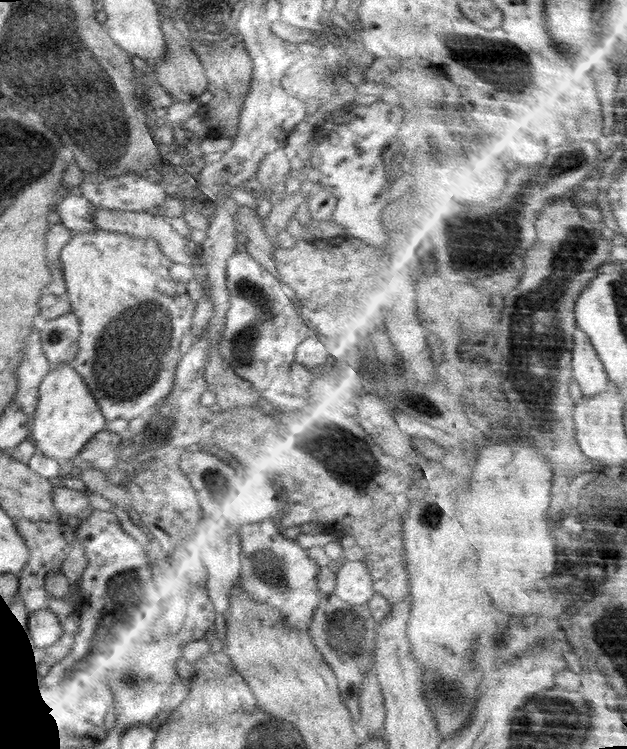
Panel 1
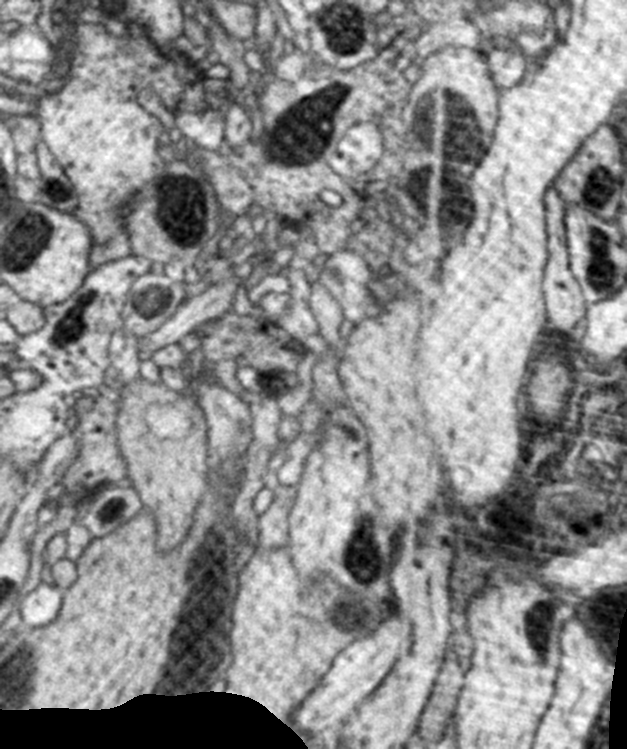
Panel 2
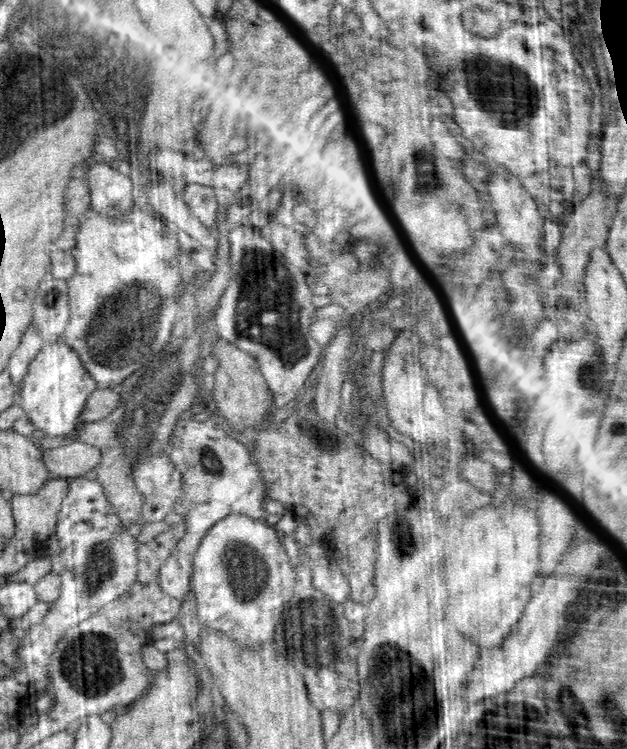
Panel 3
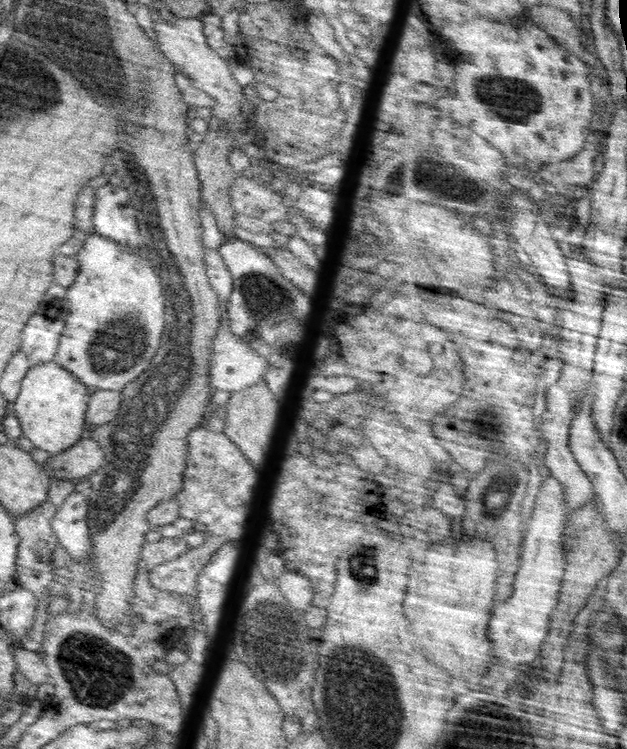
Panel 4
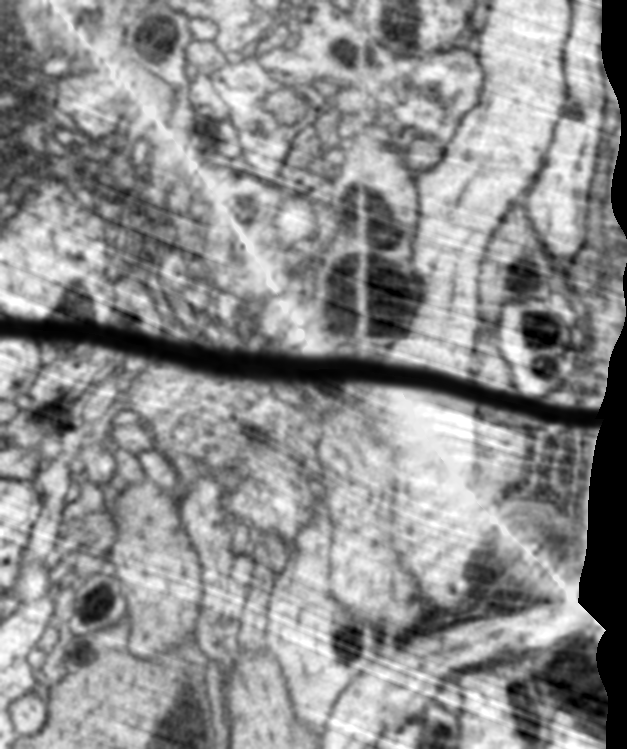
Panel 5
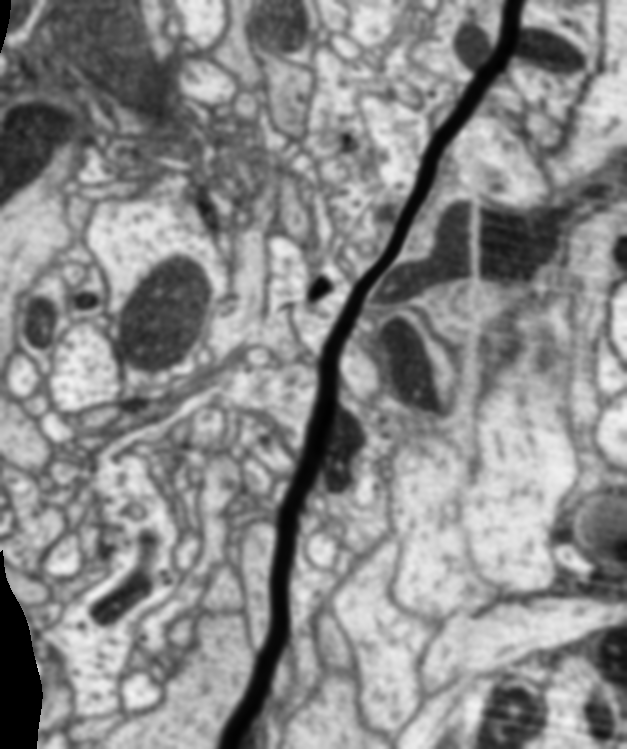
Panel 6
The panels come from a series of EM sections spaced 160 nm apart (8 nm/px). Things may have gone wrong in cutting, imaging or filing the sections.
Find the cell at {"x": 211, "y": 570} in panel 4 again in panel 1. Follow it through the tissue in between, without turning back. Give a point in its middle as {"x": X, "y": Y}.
{"x": 277, "y": 571}

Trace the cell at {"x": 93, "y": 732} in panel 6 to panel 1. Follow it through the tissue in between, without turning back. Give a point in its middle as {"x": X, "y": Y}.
{"x": 146, "y": 682}

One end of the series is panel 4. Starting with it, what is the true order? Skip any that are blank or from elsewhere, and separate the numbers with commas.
4, 3, 1, 6, 5, 2

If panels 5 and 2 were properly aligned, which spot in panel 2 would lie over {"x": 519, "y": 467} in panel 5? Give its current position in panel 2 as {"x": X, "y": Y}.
{"x": 564, "y": 440}

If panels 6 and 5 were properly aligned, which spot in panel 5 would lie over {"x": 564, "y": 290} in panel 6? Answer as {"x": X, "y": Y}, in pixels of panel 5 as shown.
{"x": 452, "y": 344}

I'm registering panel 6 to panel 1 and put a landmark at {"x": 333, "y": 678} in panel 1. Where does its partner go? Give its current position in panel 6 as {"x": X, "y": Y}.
{"x": 299, "y": 648}

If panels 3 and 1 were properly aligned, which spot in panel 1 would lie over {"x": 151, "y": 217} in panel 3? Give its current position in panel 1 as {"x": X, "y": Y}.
{"x": 144, "y": 257}

